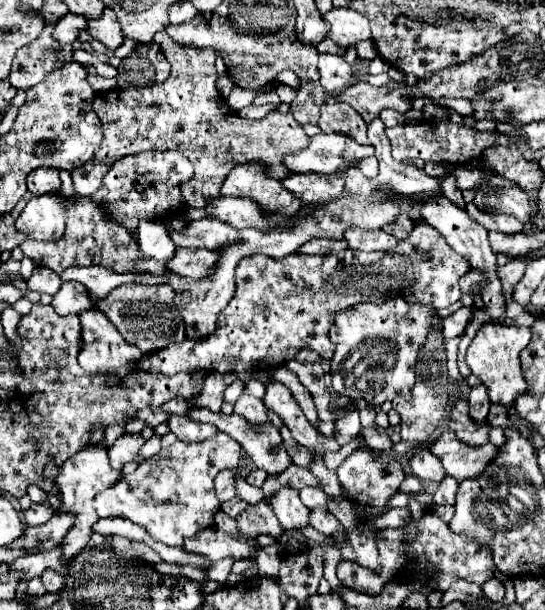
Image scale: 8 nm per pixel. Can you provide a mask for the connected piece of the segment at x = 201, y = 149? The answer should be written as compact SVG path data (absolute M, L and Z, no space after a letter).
M175 44L175 48L171 52L165 52L165 58L171 62L171 76L161 84L137 88L135 108L115 108L113 106L113 120L111 120L111 94L99 94L95 98L95 112L103 122L105 134L103 134L101 148L97 150L90 162L83 165L85 171L89 172L91 165L96 164L108 167L109 171L111 166L117 160L121 160L123 156L139 154L139 152L145 152L145 150L177 150L177 152L183 152L189 158L189 162L193 164L195 174L189 182L185 182L181 186L181 194L183 194L183 200L189 206L195 206L195 208L203 208L205 198L209 198L209 196L217 198L219 196L219 188L221 188L225 176L237 164L264 161L271 164L268 165L266 175L275 179L283 178L291 173L283 164L283 154L301 150L309 142L309 136L305 136L305 132L301 130L301 124L297 124L293 114L281 114L277 110L271 110L267 116L263 116L259 120L247 120L247 118L241 118L235 110L231 110L227 100L221 98L219 90L215 88L215 80L217 80L215 58L217 56L211 48L193 48L193 46Z

